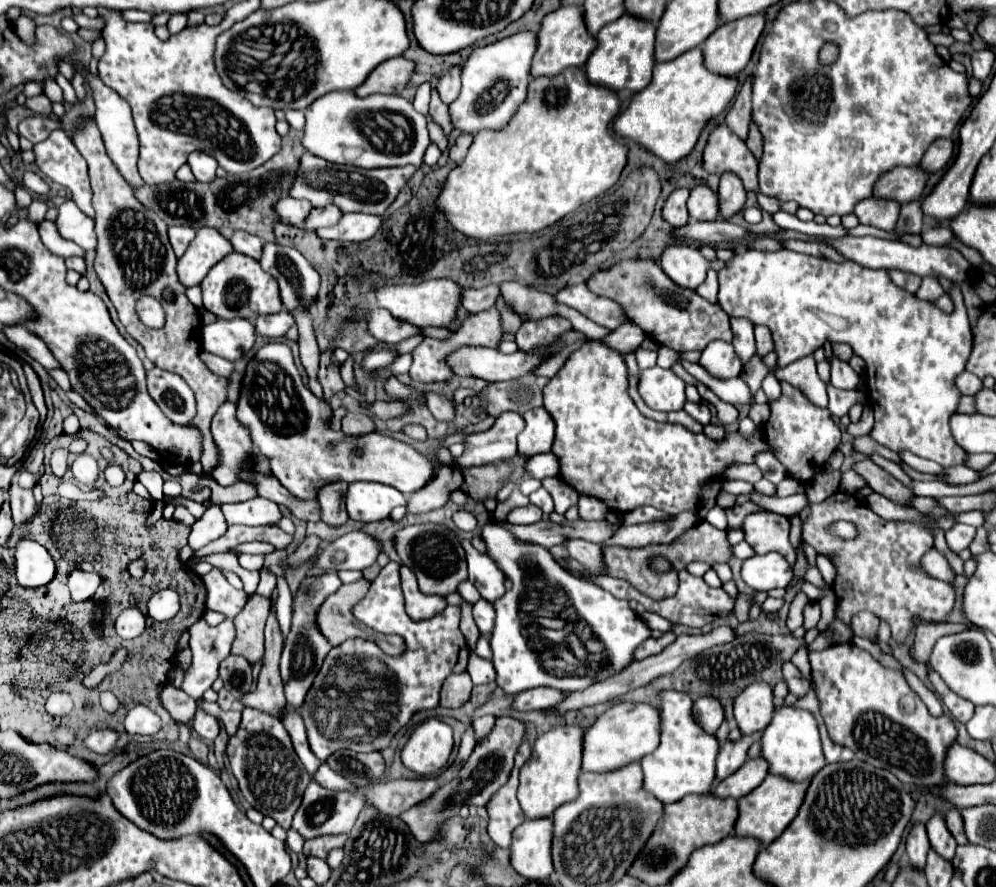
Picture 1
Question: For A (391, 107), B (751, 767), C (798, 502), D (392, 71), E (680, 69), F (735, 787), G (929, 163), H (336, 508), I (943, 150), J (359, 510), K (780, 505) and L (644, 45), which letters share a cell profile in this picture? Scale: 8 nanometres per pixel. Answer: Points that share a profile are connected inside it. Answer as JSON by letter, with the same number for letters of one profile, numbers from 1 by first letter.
{"A":1,"B":2,"C":3,"D":4,"E":5,"F":2,"G":6,"H":7,"I":6,"J":8,"K":3,"L":9}

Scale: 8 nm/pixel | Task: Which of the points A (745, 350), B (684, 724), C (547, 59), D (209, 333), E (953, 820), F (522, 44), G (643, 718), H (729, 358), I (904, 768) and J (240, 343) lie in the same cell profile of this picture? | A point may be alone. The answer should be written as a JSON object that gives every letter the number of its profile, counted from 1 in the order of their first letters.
{"A":1,"B":2,"C":3,"D":4,"E":5,"F":6,"G":7,"H":8,"I":9,"J":4}

